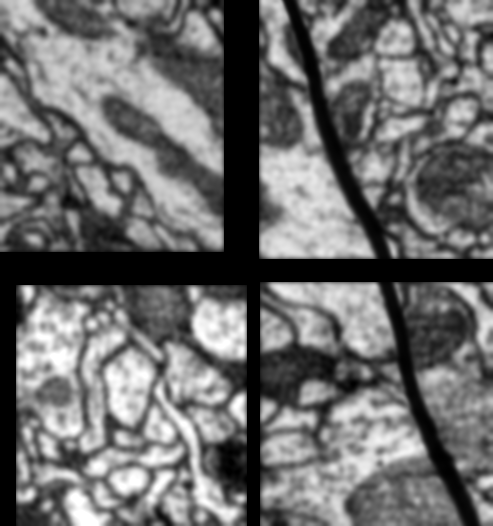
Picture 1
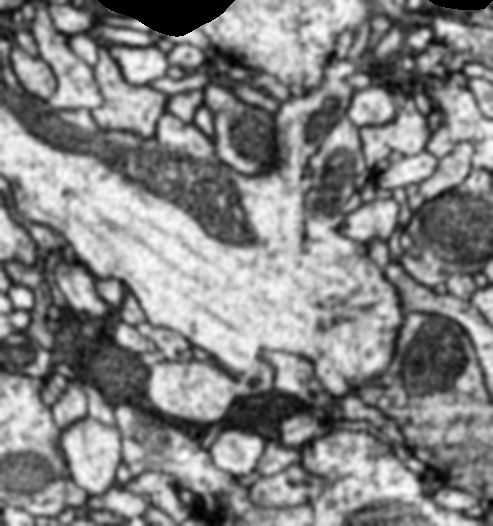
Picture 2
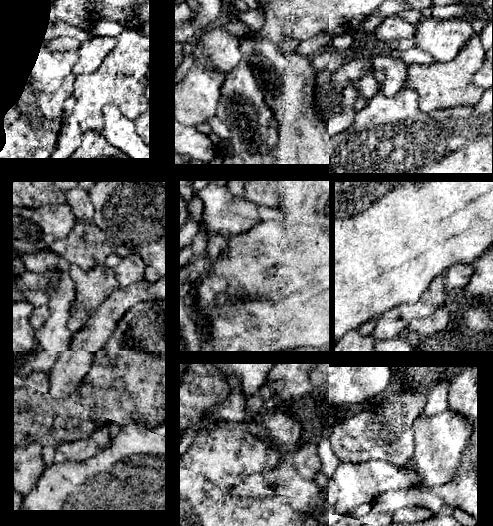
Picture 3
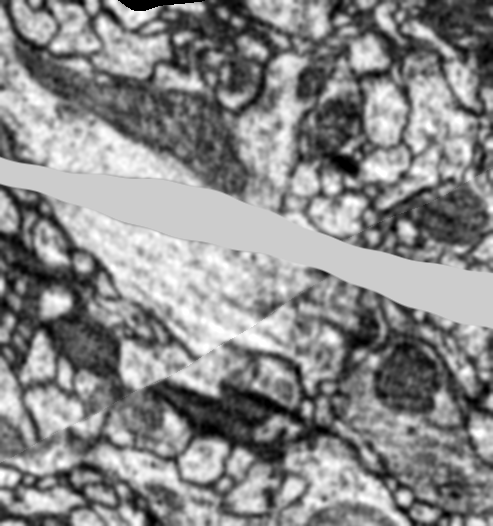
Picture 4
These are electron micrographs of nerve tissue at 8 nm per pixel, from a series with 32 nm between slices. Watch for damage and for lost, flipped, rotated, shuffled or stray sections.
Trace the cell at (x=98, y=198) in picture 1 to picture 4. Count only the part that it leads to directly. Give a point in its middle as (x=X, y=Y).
(x=52, y=251)

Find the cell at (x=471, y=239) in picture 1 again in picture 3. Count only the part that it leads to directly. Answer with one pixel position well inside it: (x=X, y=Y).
(x=130, y=271)

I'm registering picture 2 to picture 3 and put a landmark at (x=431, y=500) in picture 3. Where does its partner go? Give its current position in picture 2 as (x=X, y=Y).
(x=97, y=505)

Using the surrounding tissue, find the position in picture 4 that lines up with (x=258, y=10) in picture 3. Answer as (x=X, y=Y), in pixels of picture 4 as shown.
(x=336, y=9)

